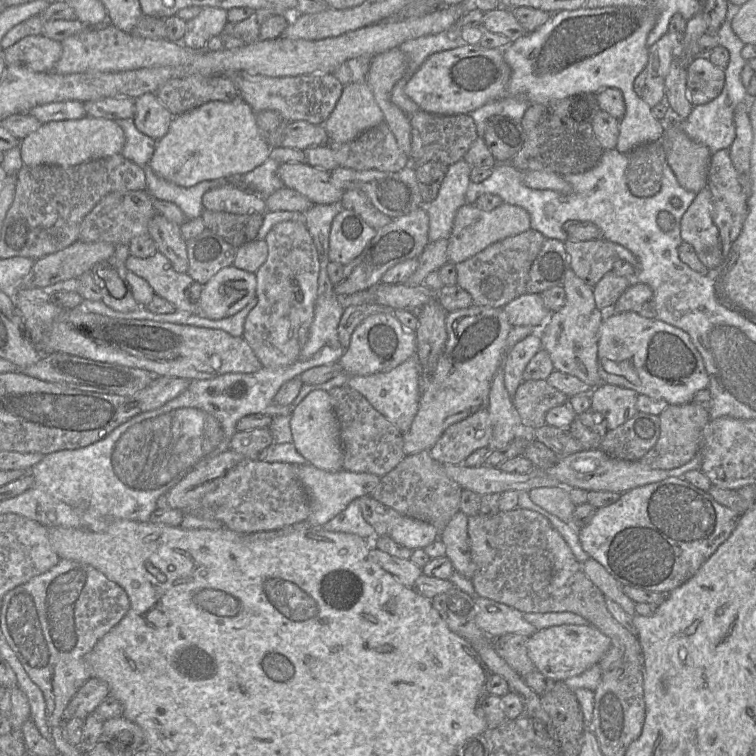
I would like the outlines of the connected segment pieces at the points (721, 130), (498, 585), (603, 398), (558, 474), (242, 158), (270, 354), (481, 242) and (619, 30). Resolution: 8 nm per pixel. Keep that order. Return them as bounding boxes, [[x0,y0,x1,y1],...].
[[674,19,750,153],[468,507,642,675],[590,383,638,430],[543,449,701,493],[148,100,272,187],[242,220,319,368],[447,203,531,264],[503,6,665,154]]

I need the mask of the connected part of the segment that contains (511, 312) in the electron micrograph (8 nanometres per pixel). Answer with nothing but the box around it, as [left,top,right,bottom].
[503,293,551,326]

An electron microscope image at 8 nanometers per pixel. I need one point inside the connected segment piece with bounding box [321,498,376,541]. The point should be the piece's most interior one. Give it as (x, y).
(350, 520)

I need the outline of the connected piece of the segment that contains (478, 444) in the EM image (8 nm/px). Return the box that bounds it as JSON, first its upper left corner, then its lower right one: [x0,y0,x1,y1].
[429,409,492,465]

